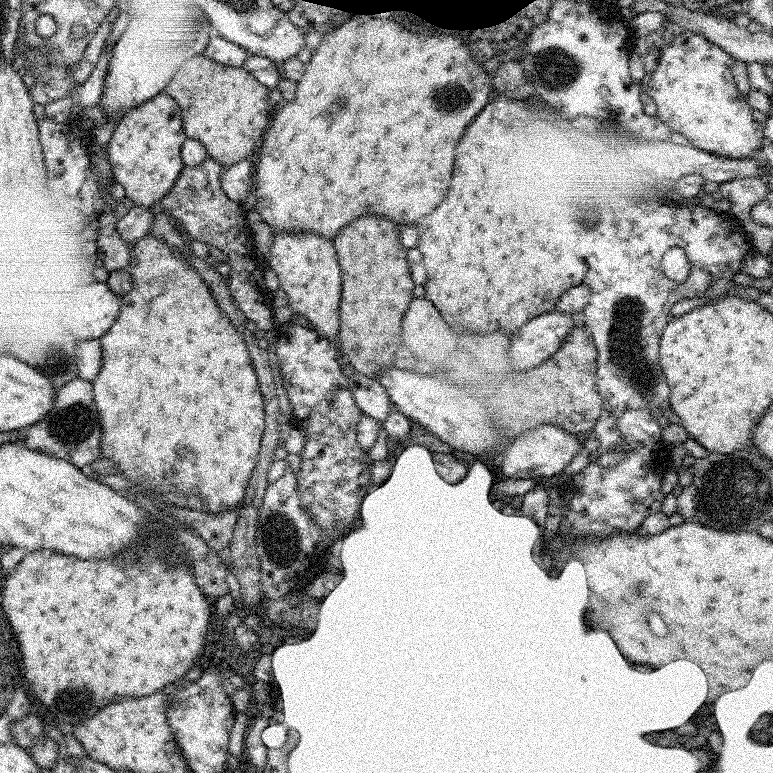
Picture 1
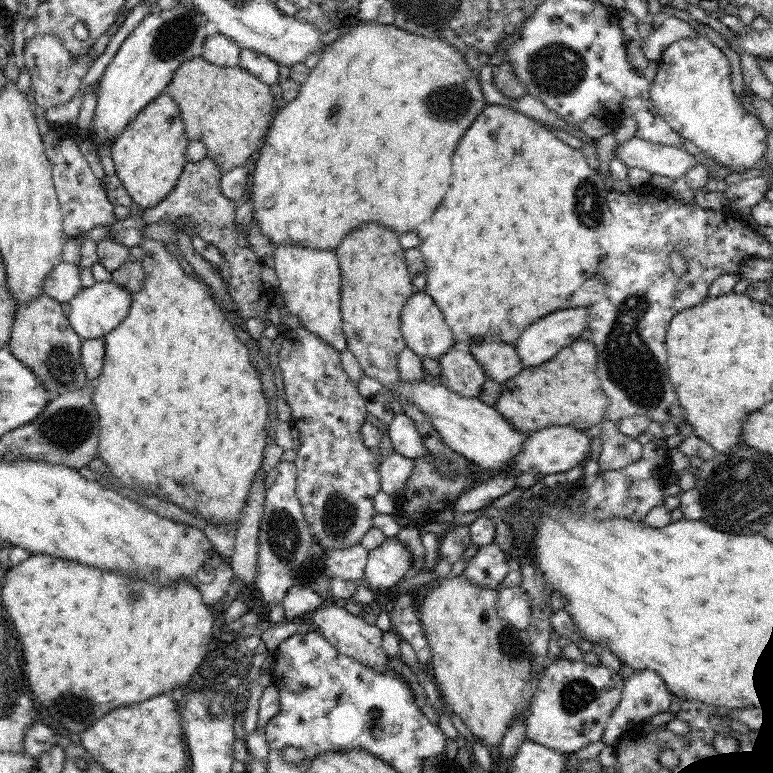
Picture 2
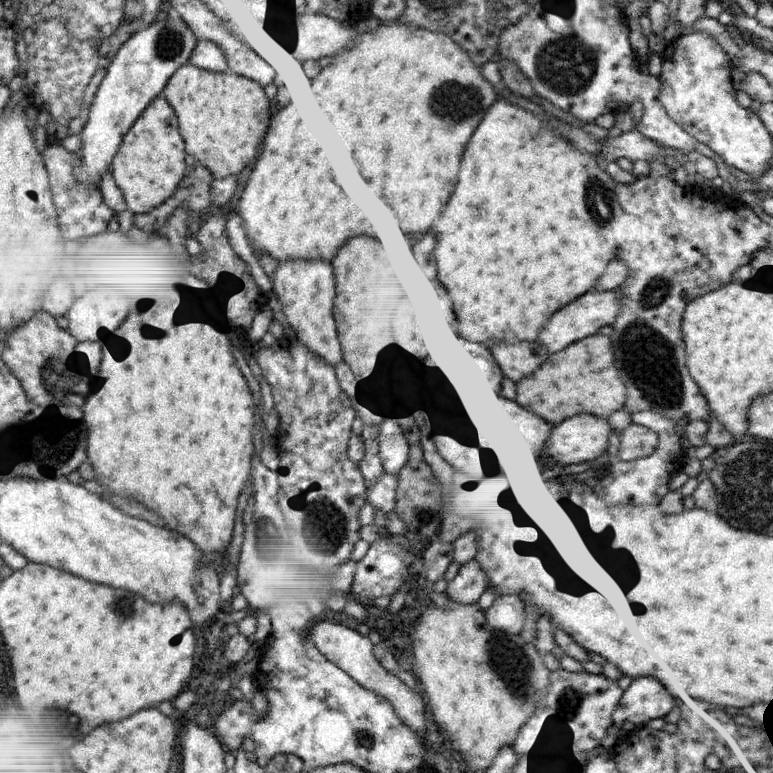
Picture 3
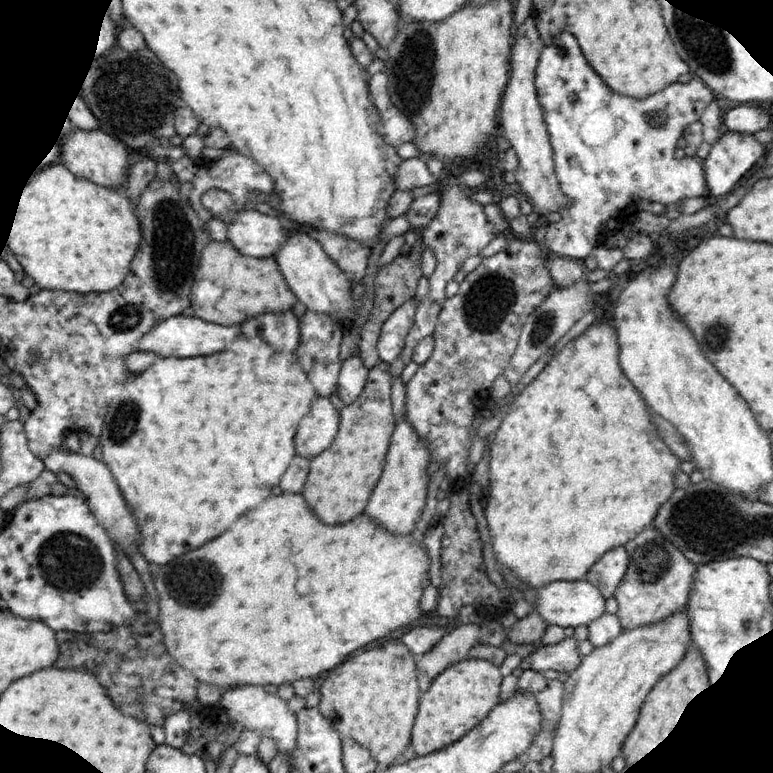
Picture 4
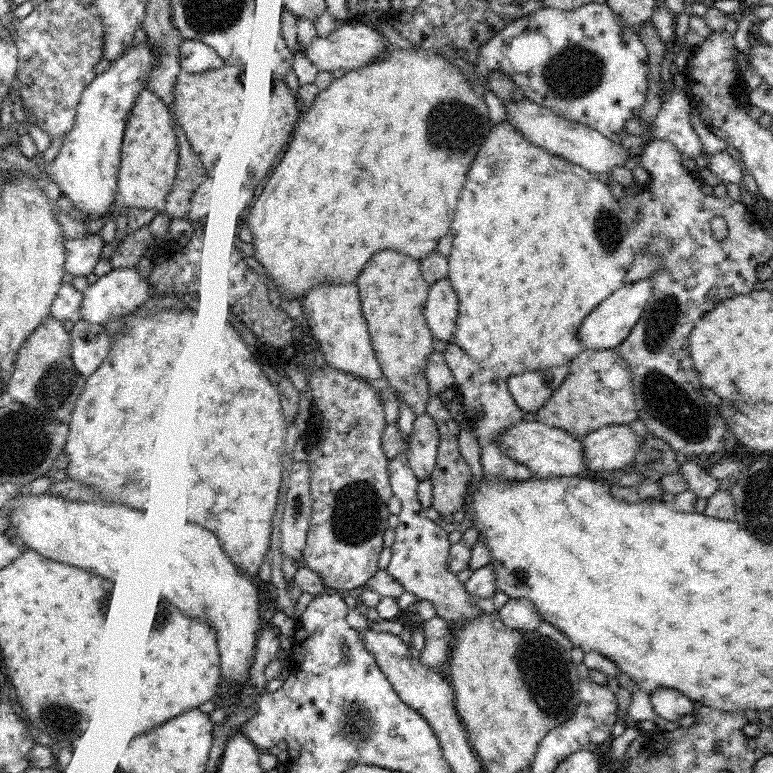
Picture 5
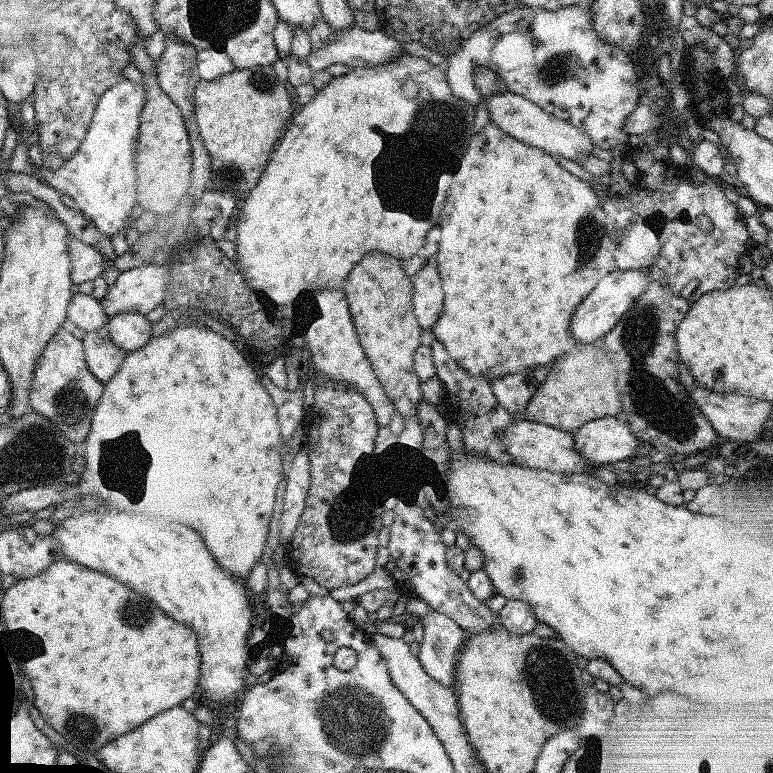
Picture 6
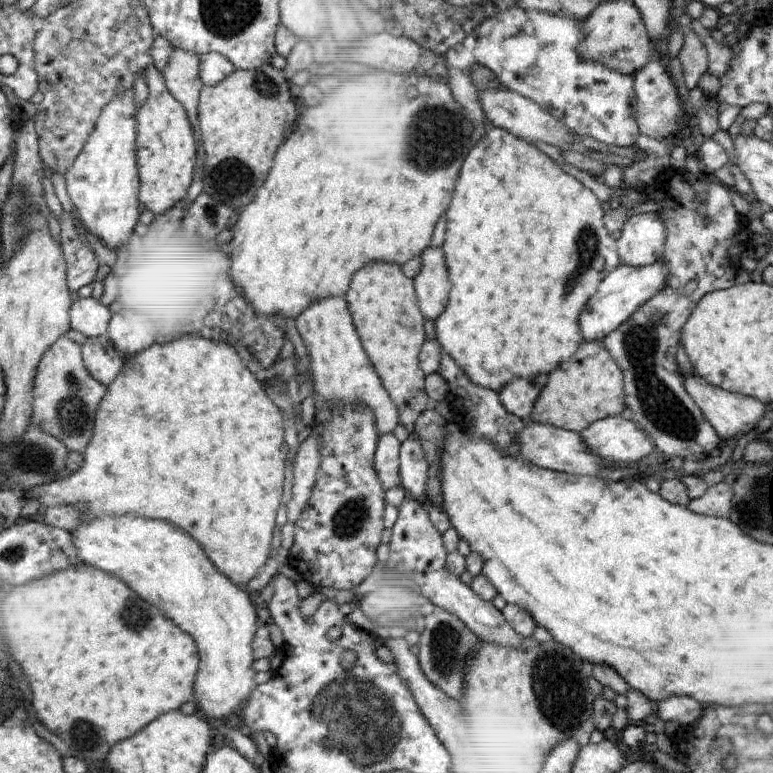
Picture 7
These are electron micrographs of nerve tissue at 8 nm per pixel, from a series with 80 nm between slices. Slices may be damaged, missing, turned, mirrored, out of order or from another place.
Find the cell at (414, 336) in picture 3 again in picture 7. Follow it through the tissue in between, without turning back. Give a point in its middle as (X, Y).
(432, 286)

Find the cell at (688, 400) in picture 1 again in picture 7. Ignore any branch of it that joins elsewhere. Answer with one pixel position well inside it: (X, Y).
(758, 339)

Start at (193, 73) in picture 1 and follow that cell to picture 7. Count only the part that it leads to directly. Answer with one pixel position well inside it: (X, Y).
(242, 122)

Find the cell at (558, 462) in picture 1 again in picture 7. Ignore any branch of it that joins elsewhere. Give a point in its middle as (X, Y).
(618, 441)

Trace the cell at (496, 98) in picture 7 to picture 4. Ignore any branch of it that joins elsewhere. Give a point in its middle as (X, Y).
(103, 497)

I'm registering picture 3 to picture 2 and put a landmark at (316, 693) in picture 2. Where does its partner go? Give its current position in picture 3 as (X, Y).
(303, 702)

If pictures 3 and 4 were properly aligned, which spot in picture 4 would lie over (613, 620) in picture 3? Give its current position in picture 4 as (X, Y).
(316, 68)

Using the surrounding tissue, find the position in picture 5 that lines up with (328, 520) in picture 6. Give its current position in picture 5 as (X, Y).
(334, 522)

